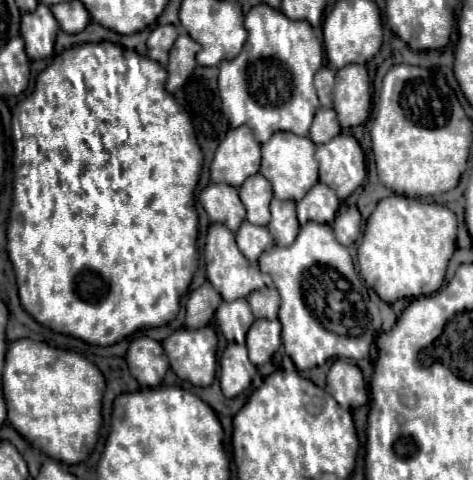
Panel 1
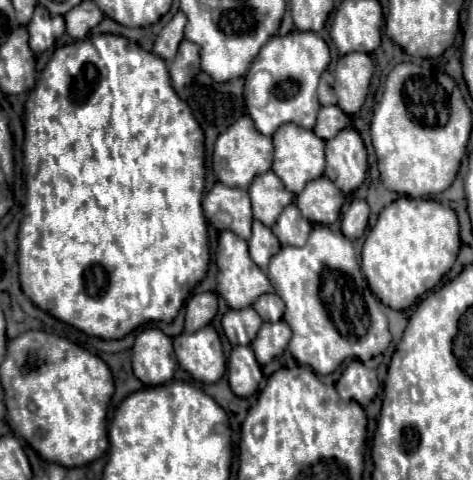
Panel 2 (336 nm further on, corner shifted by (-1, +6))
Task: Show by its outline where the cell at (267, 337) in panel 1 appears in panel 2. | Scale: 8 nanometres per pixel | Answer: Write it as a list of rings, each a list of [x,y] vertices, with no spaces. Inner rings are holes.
[[[285,321],[263,323],[255,341],[253,341],[253,345],[251,345],[251,349],[255,351],[257,361],[261,365],[265,365],[285,351],[289,339],[291,339],[291,329]]]

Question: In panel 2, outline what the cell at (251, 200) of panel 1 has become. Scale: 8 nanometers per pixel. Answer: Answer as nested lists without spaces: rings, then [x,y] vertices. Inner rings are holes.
[[[273,171],[255,177],[249,187],[249,197],[253,205],[253,217],[267,227],[273,227],[279,213],[295,201],[295,195],[285,189],[283,181]]]

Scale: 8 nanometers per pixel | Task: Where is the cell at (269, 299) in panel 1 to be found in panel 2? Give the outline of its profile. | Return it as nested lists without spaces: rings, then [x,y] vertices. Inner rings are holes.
[[[263,295],[253,303],[253,309],[261,315],[263,321],[279,321],[283,317],[283,301],[279,295]]]

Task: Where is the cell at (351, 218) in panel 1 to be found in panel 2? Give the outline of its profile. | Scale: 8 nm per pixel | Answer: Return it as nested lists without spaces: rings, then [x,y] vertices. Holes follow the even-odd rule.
[[[353,199],[341,215],[341,231],[347,239],[359,239],[369,225],[369,205],[365,199]]]

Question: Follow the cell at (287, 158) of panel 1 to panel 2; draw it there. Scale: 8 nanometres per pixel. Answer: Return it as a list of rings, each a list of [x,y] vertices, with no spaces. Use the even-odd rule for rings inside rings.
[[[287,123],[281,125],[275,135],[273,135],[273,145],[275,145],[275,161],[273,161],[273,171],[281,177],[285,189],[289,189],[291,193],[301,193],[303,187],[313,181],[315,177],[323,175],[325,169],[325,141],[315,137],[313,131],[303,129],[295,123]]]

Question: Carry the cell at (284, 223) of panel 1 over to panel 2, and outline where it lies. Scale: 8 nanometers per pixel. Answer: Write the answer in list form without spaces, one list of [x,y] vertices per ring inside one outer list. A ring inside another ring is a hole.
[[[295,203],[287,205],[287,209],[279,215],[279,221],[273,225],[273,233],[279,237],[281,245],[305,245],[309,231],[311,223],[299,213],[299,209],[295,209]]]

